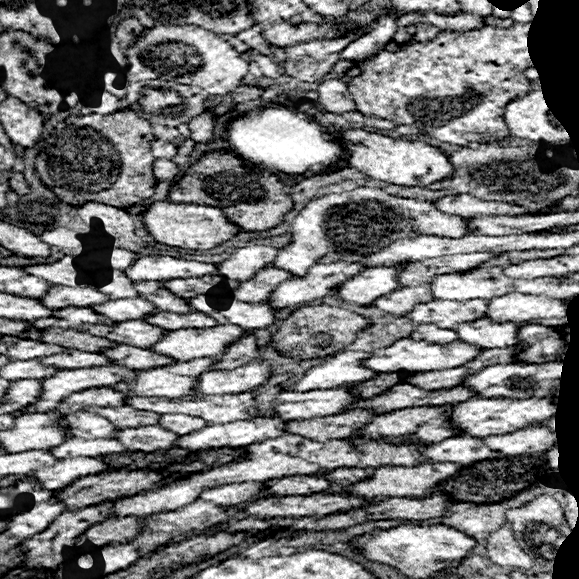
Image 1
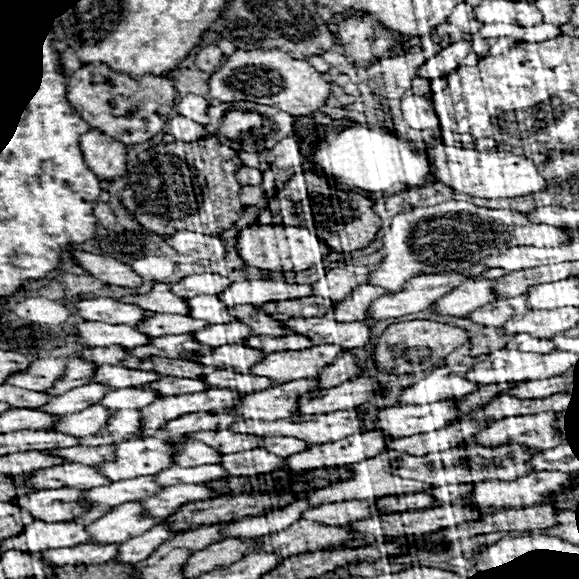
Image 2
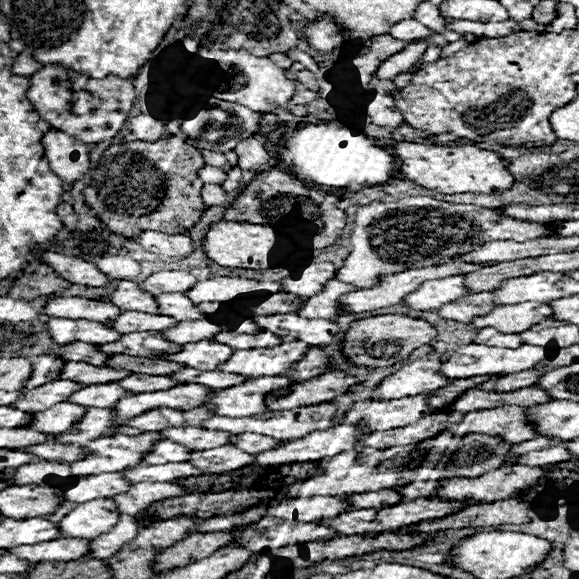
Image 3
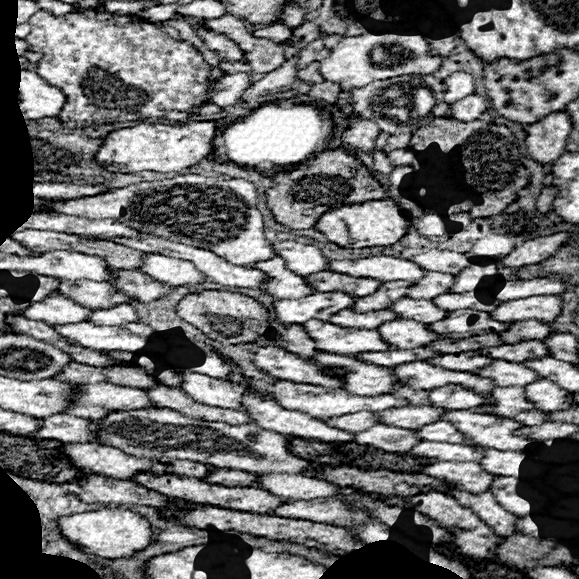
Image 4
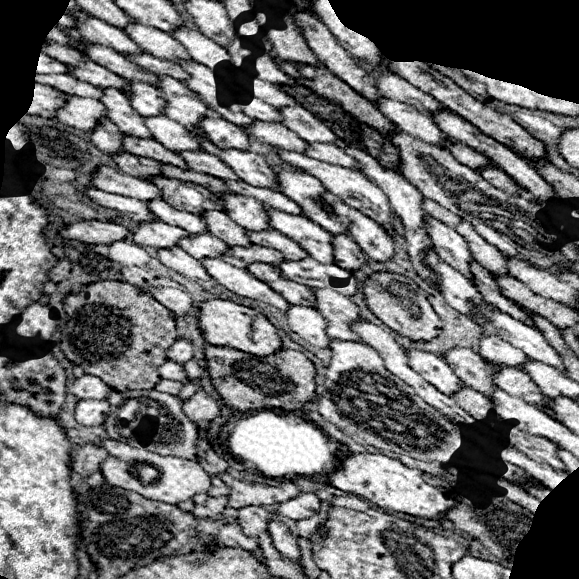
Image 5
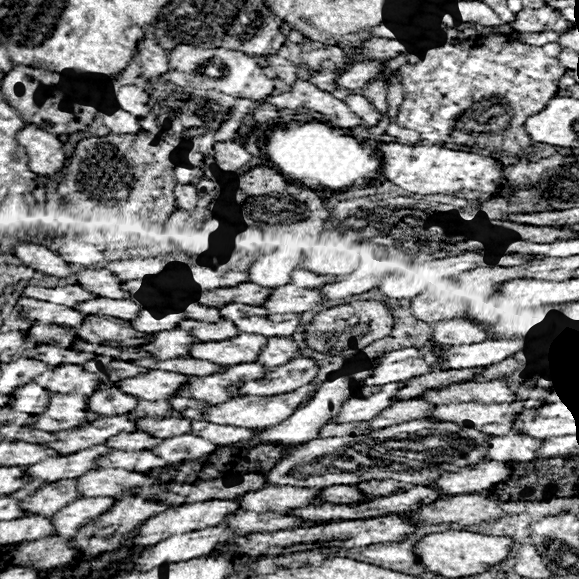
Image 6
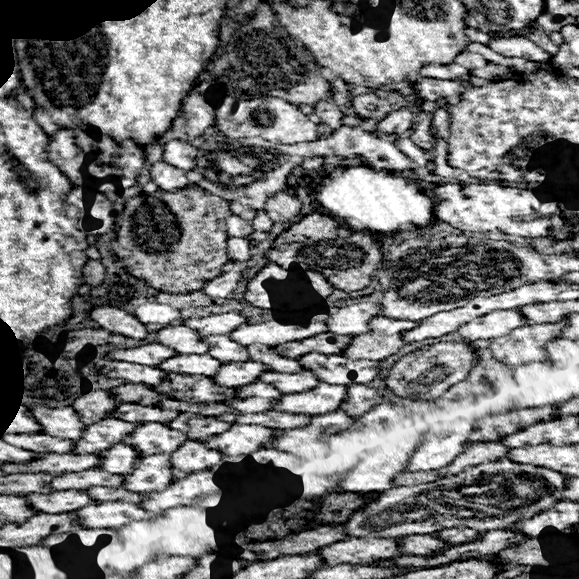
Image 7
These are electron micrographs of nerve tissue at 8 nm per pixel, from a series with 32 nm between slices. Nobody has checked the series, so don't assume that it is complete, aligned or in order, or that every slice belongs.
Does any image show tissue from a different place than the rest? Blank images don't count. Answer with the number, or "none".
none

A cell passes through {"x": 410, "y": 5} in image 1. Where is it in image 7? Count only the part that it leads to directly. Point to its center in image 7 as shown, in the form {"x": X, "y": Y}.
{"x": 518, "y": 47}

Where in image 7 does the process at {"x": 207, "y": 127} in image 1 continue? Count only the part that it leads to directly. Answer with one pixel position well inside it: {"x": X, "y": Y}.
{"x": 281, "y": 208}

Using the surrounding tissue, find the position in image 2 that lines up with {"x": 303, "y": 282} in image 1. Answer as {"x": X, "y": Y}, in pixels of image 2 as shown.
{"x": 394, "y": 299}

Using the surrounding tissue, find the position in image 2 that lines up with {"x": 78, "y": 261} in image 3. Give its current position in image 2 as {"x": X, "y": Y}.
{"x": 115, "y": 263}

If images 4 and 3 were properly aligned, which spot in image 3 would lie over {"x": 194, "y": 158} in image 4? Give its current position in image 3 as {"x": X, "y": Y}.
{"x": 420, "y": 179}

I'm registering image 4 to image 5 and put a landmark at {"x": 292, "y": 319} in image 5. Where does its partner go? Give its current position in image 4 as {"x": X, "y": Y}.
{"x": 314, "y": 255}

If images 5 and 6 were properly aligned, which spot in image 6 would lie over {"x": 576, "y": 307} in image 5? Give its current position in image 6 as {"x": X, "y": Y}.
{"x": 501, "y": 408}

